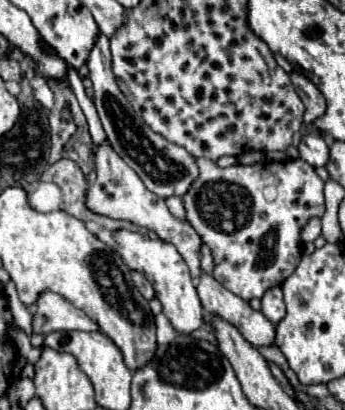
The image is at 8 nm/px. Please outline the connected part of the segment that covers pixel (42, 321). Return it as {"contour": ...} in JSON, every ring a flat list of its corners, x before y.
{"contour":[[43,291,35,303,33,335,49,335,55,331,95,331,97,325,65,297]]}

